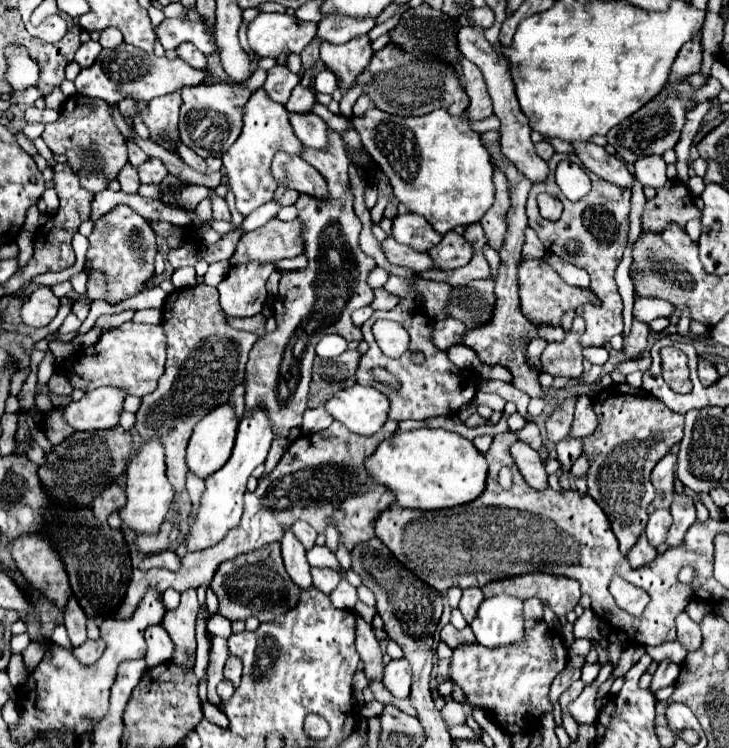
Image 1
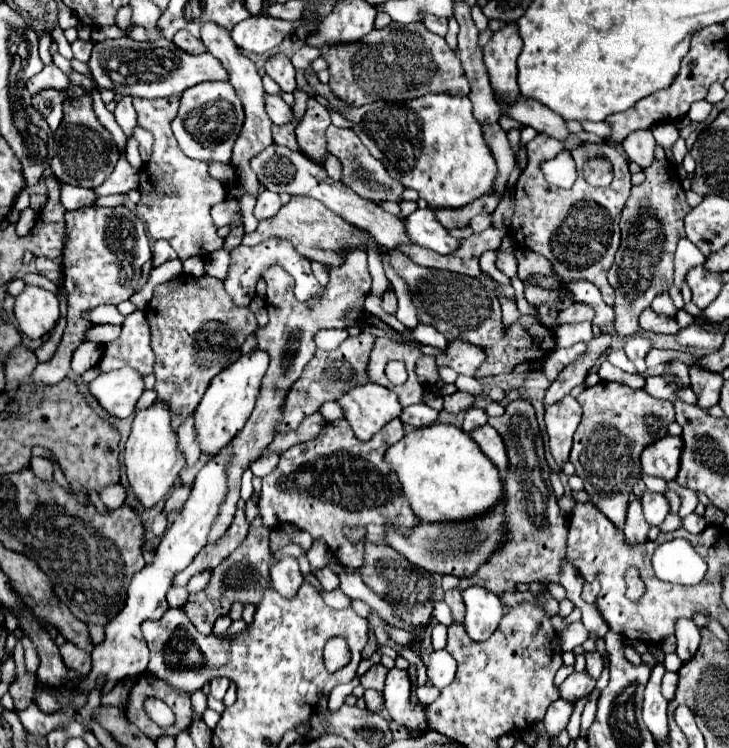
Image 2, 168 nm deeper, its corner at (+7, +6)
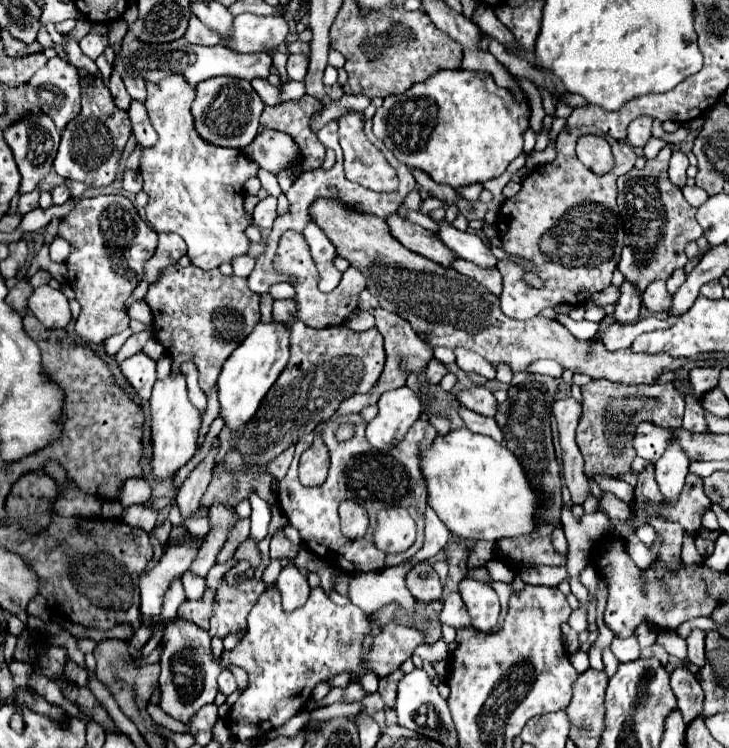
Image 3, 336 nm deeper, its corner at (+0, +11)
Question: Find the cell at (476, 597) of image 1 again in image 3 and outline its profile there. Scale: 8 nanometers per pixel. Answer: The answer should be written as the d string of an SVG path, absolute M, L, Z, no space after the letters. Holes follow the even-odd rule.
M449 593L449 595L447 595L439 619L441 619L443 625L449 625L449 627L453 627L453 629L471 627L471 619L469 619L467 607L463 605L463 599L461 599L459 593Z

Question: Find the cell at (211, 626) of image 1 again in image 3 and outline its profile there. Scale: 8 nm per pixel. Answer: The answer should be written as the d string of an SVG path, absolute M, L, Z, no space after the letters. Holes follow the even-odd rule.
M235 575L235 583L227 583L225 577L221 579L215 595L215 609L211 613L211 637L225 639L231 633L245 633L247 631L247 615L253 609L255 601L265 593L267 585L263 579Z

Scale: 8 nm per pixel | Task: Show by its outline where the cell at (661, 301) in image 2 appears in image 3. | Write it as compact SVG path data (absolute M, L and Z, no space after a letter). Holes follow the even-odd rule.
M675 269L675 273L667 279L667 289L669 289L669 293L675 293L683 283L685 283L685 271L683 271L683 269Z

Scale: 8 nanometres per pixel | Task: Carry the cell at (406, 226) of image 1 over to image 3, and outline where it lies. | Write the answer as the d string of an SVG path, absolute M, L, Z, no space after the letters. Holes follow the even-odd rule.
M447 221L439 223L439 239L453 249L461 259L471 261L483 269L493 269L497 265L495 255L489 251L489 247L473 233L463 233L451 227Z

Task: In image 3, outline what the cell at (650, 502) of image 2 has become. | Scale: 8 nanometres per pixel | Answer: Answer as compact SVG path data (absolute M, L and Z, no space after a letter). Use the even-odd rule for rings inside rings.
M675 441L667 445L663 457L659 457L659 461L655 463L655 477L657 477L659 489L669 503L677 501L683 489L685 477L689 473L689 463L691 461L685 457L683 449L679 449L679 443Z

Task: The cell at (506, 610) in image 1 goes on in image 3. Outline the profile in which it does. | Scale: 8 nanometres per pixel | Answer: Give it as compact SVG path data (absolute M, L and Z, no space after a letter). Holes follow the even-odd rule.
M463 577L459 583L459 593L463 597L463 603L467 605L475 629L487 631L497 623L501 605L497 593L489 583L477 581L473 577Z

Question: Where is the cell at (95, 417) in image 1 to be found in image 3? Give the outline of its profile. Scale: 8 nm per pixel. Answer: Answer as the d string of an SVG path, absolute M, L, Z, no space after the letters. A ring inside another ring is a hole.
M135 353L121 363L121 371L129 379L129 383L137 389L141 399L151 397L151 389L157 379L155 361L151 357L147 357L145 353Z

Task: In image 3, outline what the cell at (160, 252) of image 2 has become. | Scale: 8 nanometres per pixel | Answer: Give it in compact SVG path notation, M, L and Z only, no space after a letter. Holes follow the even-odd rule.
M159 233L159 245L155 255L147 261L143 269L143 281L155 283L161 277L161 271L175 265L185 255L185 241L175 233Z

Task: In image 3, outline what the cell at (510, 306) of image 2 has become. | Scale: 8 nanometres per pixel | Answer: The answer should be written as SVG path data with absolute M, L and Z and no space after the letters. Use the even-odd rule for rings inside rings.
M563 127L563 129L561 129L561 133L559 133L559 137L557 137L557 145L555 145L555 149L557 149L557 157L555 157L555 161L551 161L551 163L543 165L543 167L539 169L539 175L531 175L531 173L529 173L529 175L527 175L527 179L523 181L521 191L519 191L515 197L505 199L503 207L499 209L497 235L499 235L499 239L501 239L501 249L503 249L505 253L509 253L509 255L519 255L519 257L521 257L521 259L525 259L525 261L531 261L531 263L535 265L535 275L543 281L543 287L541 287L541 289L537 289L537 287L533 287L533 285L525 283L525 273L527 273L527 269L525 269L525 267L521 267L521 265L513 263L511 259L501 259L501 261L497 263L497 269L499 269L499 273L503 275L501 309L503 309L503 313L507 313L507 317L511 317L511 319L531 319L531 317L535 317L541 309L555 307L555 305L559 305L559 303L565 303L565 305L571 305L571 307L579 307L579 305L583 305L583 303L585 303L585 299L587 299L589 295L599 293L599 291L603 291L607 285L611 285L611 275L613 275L613 271L615 271L615 267L617 267L617 263L619 263L619 255L621 255L621 247L623 247L623 237L625 237L625 233L623 233L623 219L621 219L621 215L619 215L619 211L617 211L617 185L615 185L615 181L617 181L617 177L619 177L619 175L623 175L623 173L627 173L627 171L631 171L631 169L633 169L637 155L635 155L633 147L629 147L627 143L621 143L621 141L615 141L613 137L607 137L607 141L609 141L609 145L611 145L611 149L613 149L615 167L613 167L609 173L605 173L605 175L595 175L591 169L587 169L587 167L585 167L585 165L577 159L577 153L575 153L575 143L577 143L577 139L579 139L581 135L587 135L587 133L593 133L593 135L603 137L601 133L597 133L597 129L595 129L595 127Z

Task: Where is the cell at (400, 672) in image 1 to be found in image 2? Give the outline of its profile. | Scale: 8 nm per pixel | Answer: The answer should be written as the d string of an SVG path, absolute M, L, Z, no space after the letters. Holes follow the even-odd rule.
M392 668L386 676L384 686L384 706L390 710L390 716L402 724L406 730L426 730L426 712L424 706L410 706L410 678L406 670Z

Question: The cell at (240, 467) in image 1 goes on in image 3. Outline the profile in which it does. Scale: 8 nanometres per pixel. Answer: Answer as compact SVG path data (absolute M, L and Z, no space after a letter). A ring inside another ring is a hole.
M195 537L173 543L165 549L161 561L149 573L141 575L141 617L159 617L165 591L175 577L189 569L197 551L199 547Z

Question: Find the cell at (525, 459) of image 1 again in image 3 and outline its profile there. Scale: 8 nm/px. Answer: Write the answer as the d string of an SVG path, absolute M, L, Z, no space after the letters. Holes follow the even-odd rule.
M459 407L459 417L463 419L465 427L471 429L473 433L487 435L487 437L491 437L491 439L495 439L495 441L501 441L501 439L503 439L501 429L497 427L495 419L491 419L491 417L483 417L483 415L475 413L475 411L469 411L467 407Z

